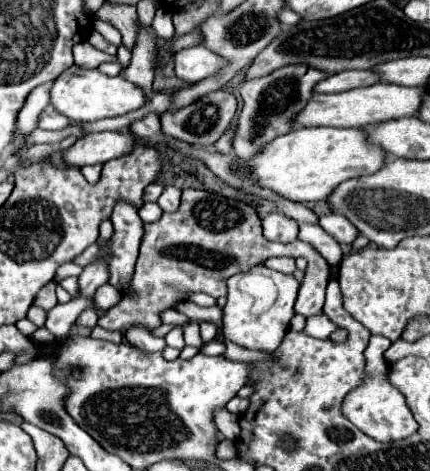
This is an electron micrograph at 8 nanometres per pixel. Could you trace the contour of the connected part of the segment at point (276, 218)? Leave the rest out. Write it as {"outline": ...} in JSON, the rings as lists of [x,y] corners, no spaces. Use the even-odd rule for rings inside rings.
{"outline":[[[271,212],[263,218],[263,236],[275,242],[293,242],[297,238],[297,222],[281,212]]]}

